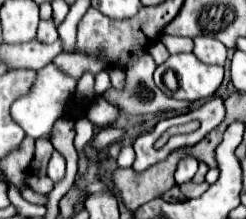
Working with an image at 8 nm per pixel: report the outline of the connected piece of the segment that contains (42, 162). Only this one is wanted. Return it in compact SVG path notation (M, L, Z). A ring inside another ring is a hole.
M36 140L36 154L32 160L32 170L36 174L46 174L46 166L48 166L52 152L54 152L54 148L48 140Z

